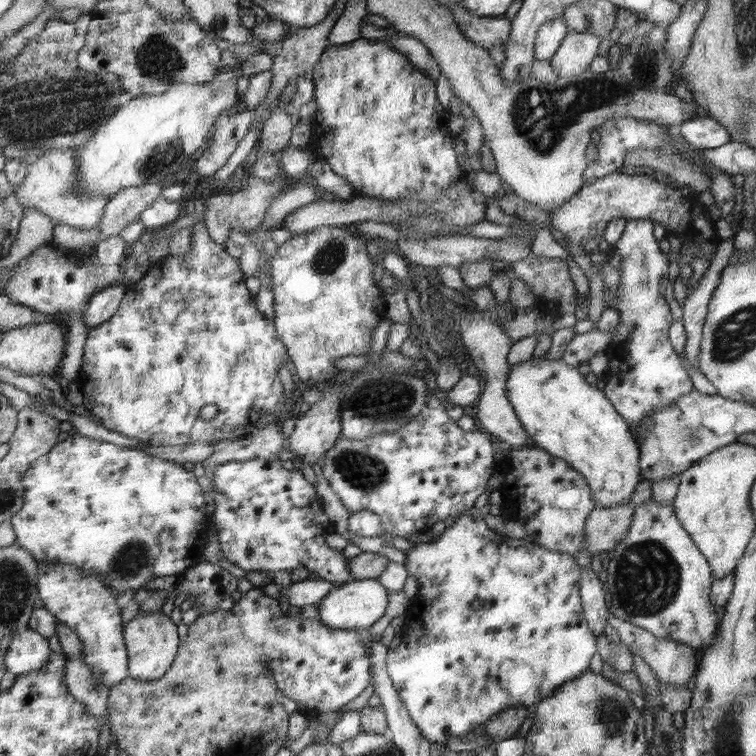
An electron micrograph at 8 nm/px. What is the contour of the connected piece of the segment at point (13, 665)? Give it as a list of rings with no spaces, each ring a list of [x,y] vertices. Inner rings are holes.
[[[33,629],[21,630],[10,640],[5,655],[7,668],[18,676],[48,666],[52,656],[48,643],[48,639]]]

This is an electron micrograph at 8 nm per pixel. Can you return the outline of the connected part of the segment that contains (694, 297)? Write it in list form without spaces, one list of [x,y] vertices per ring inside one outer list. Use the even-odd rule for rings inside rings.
[[[733,238],[722,240],[718,250],[714,253],[709,267],[702,275],[698,286],[694,291],[690,291],[682,304],[682,314],[684,331],[686,331],[686,351],[687,359],[693,367],[698,370],[697,357],[700,351],[700,341],[702,341],[702,329],[708,314],[708,302],[716,290],[716,284],[720,280],[720,274],[726,268],[731,255],[734,253]]]

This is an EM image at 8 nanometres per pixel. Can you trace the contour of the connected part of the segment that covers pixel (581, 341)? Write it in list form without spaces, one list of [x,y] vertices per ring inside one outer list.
[[[594,328],[590,332],[576,334],[568,343],[561,360],[564,360],[566,364],[573,365],[574,368],[578,368],[583,362],[589,362],[600,350],[606,350],[614,340],[614,336],[616,336],[616,328],[608,331]]]

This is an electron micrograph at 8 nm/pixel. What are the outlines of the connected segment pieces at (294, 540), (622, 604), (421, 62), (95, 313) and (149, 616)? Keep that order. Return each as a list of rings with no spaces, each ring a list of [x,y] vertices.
[[[254,459],[240,462],[227,462],[220,465],[214,472],[213,479],[211,480],[214,485],[214,512],[211,515],[213,518],[212,529],[216,531],[220,543],[221,552],[224,553],[224,558],[228,562],[240,567],[243,571],[258,572],[258,571],[271,571],[273,574],[277,571],[290,571],[296,568],[306,568],[309,572],[316,572],[321,580],[330,582],[331,584],[344,585],[355,581],[352,574],[352,569],[349,567],[350,558],[344,556],[338,549],[329,547],[328,534],[334,533],[334,523],[329,520],[328,514],[325,512],[324,502],[320,500],[314,484],[307,480],[302,471],[297,469],[288,470],[282,465],[282,461],[278,459]]]
[[[650,499],[634,506],[632,523],[624,540],[607,557],[603,581],[608,586],[608,606],[613,616],[629,621],[656,637],[672,639],[690,645],[696,651],[704,651],[717,642],[720,629],[720,612],[710,602],[713,577],[706,558],[700,553],[693,537],[685,531],[677,517],[673,503],[663,505]]]
[[[396,33],[388,37],[386,40],[380,39],[378,41],[385,41],[387,44],[400,50],[409,58],[409,60],[421,72],[429,74],[433,80],[437,80],[441,74],[439,64],[432,58],[430,51],[418,39],[412,38],[404,33]]]
[[[116,284],[94,294],[89,303],[89,310],[86,310],[85,314],[86,324],[90,326],[90,329],[100,326],[114,315],[125,292],[126,286],[124,284]]]
[[[140,611],[129,622],[124,622],[124,640],[128,646],[129,677],[141,681],[156,680],[166,674],[178,654],[176,624],[162,611]]]

